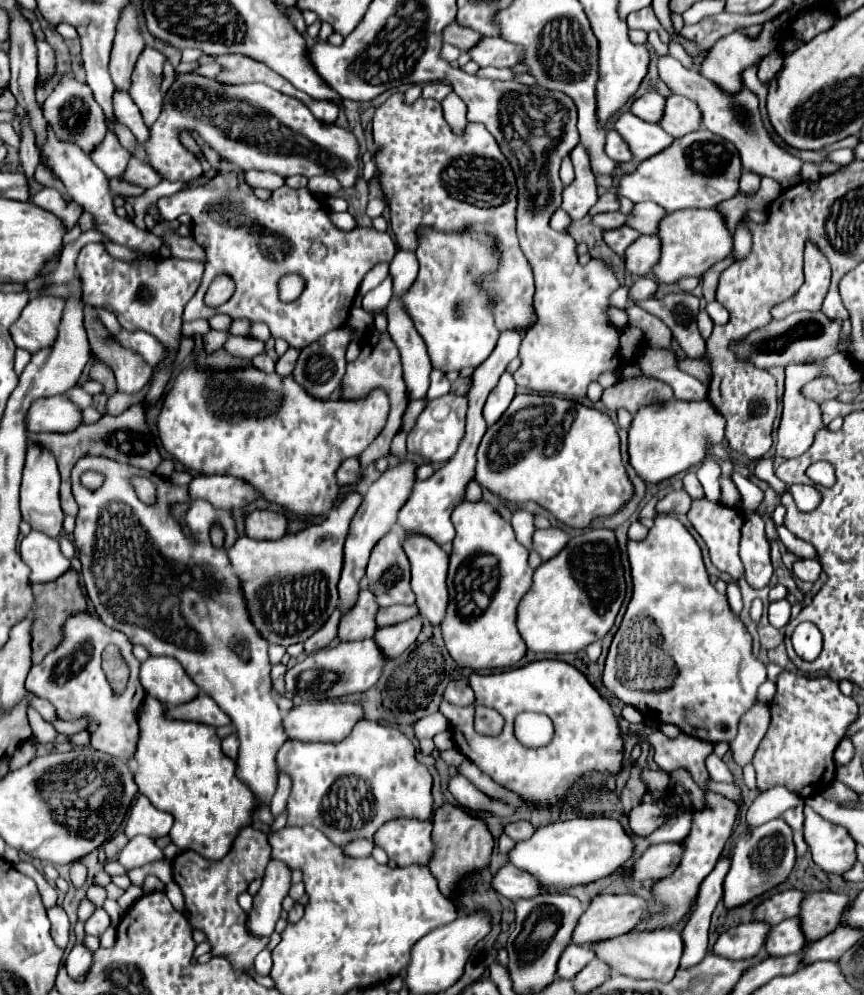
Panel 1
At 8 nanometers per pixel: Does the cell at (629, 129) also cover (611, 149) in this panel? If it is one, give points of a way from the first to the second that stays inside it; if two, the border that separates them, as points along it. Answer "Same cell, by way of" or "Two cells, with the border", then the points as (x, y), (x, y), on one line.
Two cells, with the border (612, 129), (613, 132), (620, 134), (624, 143), (629, 147), (633, 160)

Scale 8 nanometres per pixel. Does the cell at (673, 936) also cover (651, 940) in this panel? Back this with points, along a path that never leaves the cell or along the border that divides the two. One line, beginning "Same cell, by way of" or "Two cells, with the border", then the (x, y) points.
Same cell, by way of (662, 940)

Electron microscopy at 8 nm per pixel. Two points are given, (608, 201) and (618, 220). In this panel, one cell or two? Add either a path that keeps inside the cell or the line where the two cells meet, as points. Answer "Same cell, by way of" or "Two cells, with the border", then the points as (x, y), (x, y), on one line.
Two cells, with the border (591, 216), (603, 212), (619, 211)

